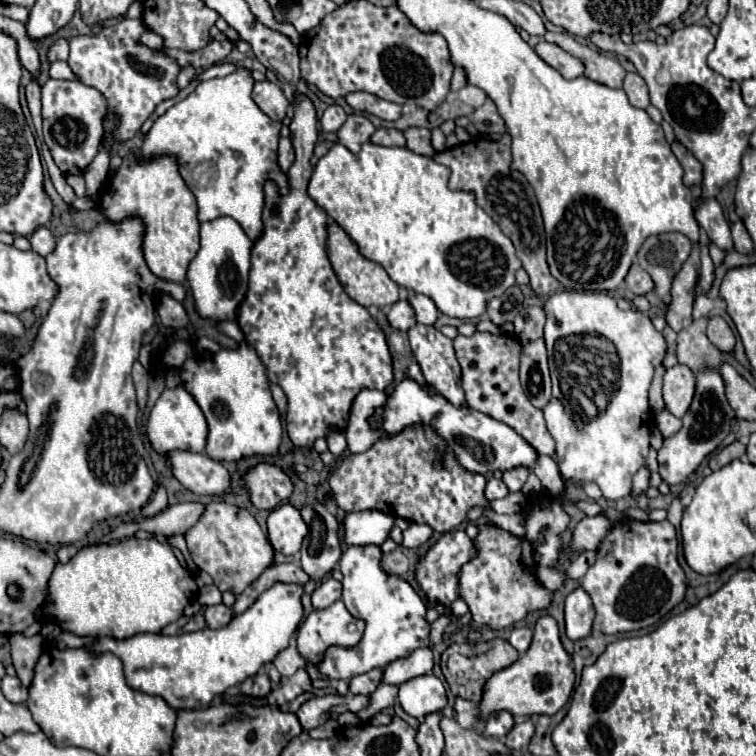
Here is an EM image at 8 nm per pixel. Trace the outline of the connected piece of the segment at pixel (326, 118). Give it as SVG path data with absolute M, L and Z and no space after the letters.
M330 105L330 107L324 111L322 119L320 119L322 131L338 131L338 129L344 125L346 117L348 117L348 115L346 115L346 111L344 111L340 105Z

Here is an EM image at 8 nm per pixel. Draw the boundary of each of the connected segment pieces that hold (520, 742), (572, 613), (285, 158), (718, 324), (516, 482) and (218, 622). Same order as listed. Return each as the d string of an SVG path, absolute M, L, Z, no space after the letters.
M532 721L516 723L512 727L512 731L506 735L506 747L508 749L524 749L530 743L532 735L534 735L534 723Z
M576 587L568 597L566 597L566 635L568 639L584 639L594 621L594 607L590 595L582 589Z
M282 137L280 139L280 147L278 147L278 163L282 167L282 171L286 173L292 163L294 163L294 147L292 147L292 141L288 137Z
M712 317L708 321L708 339L722 351L728 351L732 353L732 347L734 347L734 335L732 335L732 329L728 327L728 323L722 319L722 317Z
M516 467L516 469L504 471L504 477L502 477L502 479L504 479L506 487L508 487L512 493L516 493L516 491L522 489L522 485L524 485L526 479L528 479L528 475L530 475L528 467Z
M212 605L212 607L206 607L204 611L204 619L206 619L206 627L208 629L220 629L224 627L230 619L234 617L232 609L226 607L226 605Z

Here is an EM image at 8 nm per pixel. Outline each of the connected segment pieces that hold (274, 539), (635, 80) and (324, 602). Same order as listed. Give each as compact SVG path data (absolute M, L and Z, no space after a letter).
M284 503L270 511L268 537L276 551L284 555L298 553L306 533L308 533L308 525L304 523L300 509L296 509L294 505Z
M628 73L626 75L624 91L626 91L626 95L628 95L632 105L636 105L640 109L646 109L650 105L650 101L648 101L648 87L646 87L644 79L638 73Z
M328 577L326 581L322 581L314 589L314 593L312 593L312 605L314 605L314 609L326 609L334 601L338 601L340 597L342 597L342 583L336 581L334 577Z

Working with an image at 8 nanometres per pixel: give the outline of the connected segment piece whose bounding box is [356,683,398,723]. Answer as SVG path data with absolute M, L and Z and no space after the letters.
M382 683L382 685L370 695L370 703L368 703L368 707L364 707L362 711L356 713L358 719L360 719L362 723L366 723L366 721L370 721L374 715L378 715L382 709L392 707L394 701L396 701L396 693L398 693L396 687L392 687L392 685L384 685L384 683Z

